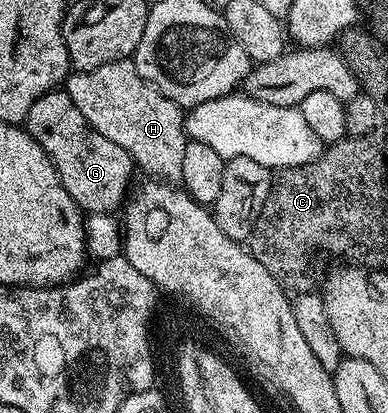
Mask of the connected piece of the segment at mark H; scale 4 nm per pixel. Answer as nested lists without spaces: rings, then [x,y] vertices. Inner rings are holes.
[[[130,59],[115,60],[88,72],[72,71],[65,81],[65,91],[87,125],[109,138],[109,142],[117,142],[140,169],[161,180],[181,181],[181,162],[188,144],[184,109],[142,80]]]

